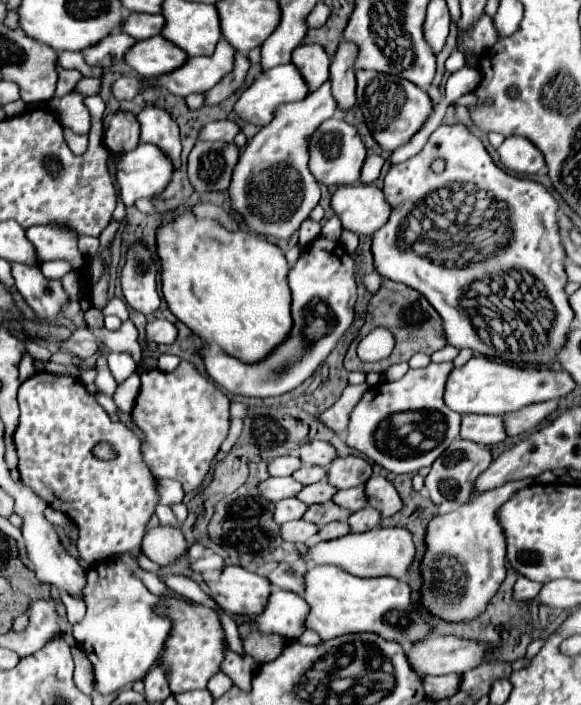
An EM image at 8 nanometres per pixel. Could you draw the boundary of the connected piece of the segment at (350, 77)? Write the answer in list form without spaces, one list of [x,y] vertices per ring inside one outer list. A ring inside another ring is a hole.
[[[341,42],[329,66],[331,92],[341,112],[349,112],[355,106],[355,68],[353,68],[355,54],[357,48],[353,44]]]

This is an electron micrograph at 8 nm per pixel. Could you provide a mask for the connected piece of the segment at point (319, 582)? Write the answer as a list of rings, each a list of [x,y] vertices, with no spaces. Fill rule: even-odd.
[[[315,566],[307,572],[305,592],[301,594],[311,606],[305,622],[305,630],[313,630],[323,642],[353,632],[375,632],[387,640],[421,640],[429,634],[423,620],[425,610],[411,602],[411,588],[407,582],[381,576],[381,578],[357,578],[343,572],[337,566]]]

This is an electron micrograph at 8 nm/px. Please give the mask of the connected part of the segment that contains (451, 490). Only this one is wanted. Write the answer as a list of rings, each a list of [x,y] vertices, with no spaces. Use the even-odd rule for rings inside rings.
[[[457,438],[431,466],[431,472],[425,478],[425,488],[429,490],[429,494],[439,494],[441,498],[445,496],[445,500],[455,500],[459,504],[469,502],[469,498],[475,492],[475,480],[477,476],[487,470],[487,466],[491,464],[491,454],[487,448],[481,448],[475,442],[469,440],[461,440]]]

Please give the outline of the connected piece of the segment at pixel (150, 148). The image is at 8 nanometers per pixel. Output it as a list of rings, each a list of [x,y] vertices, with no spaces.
[[[139,144],[135,150],[121,154],[115,180],[125,206],[139,198],[151,198],[161,192],[173,176],[171,160],[153,144]]]

